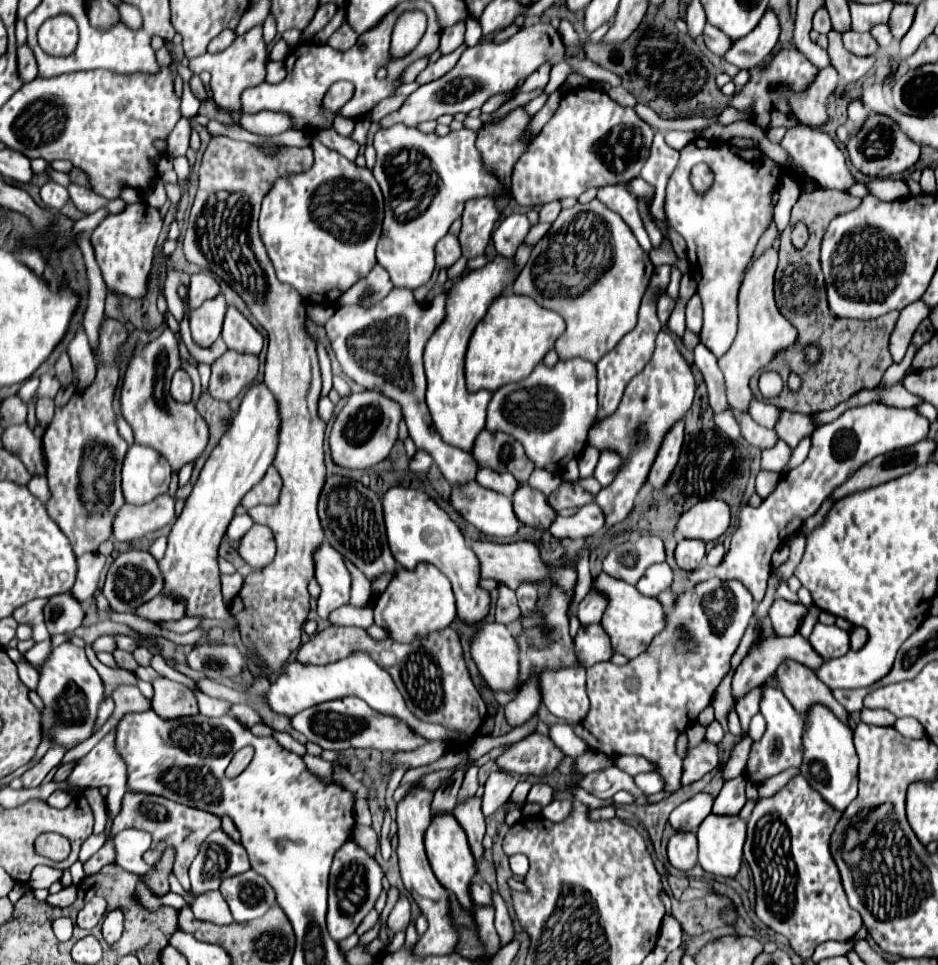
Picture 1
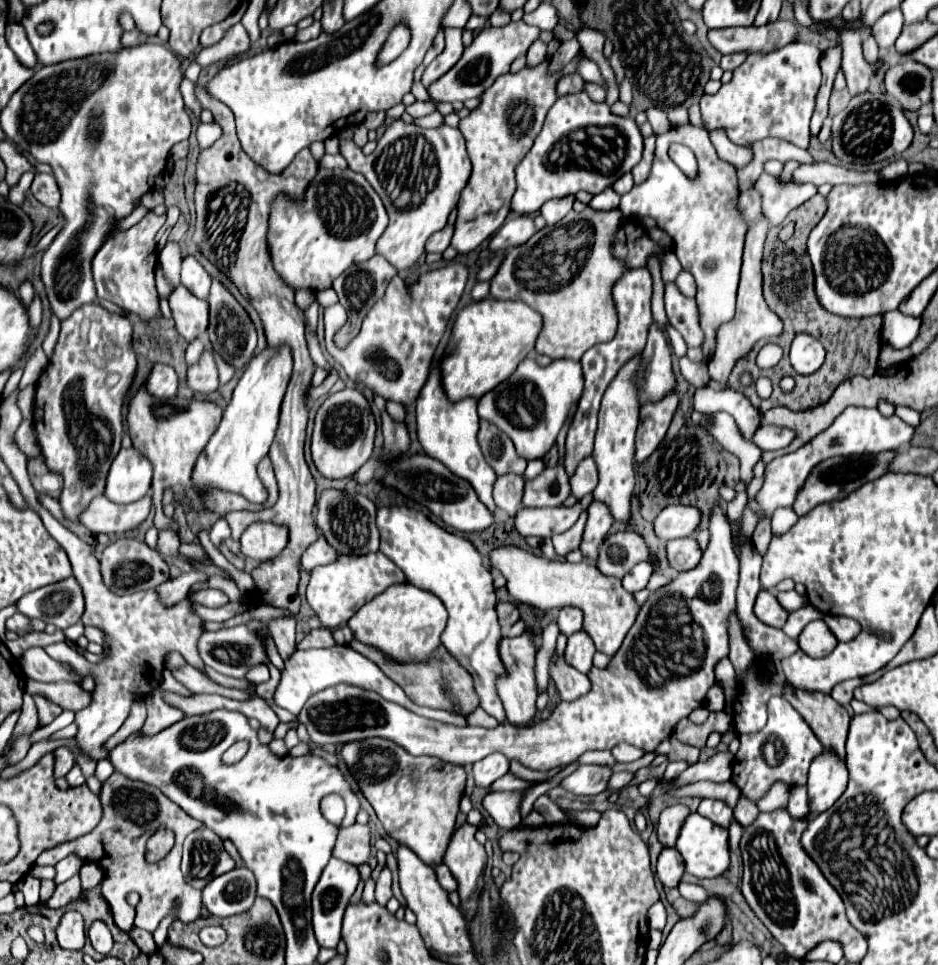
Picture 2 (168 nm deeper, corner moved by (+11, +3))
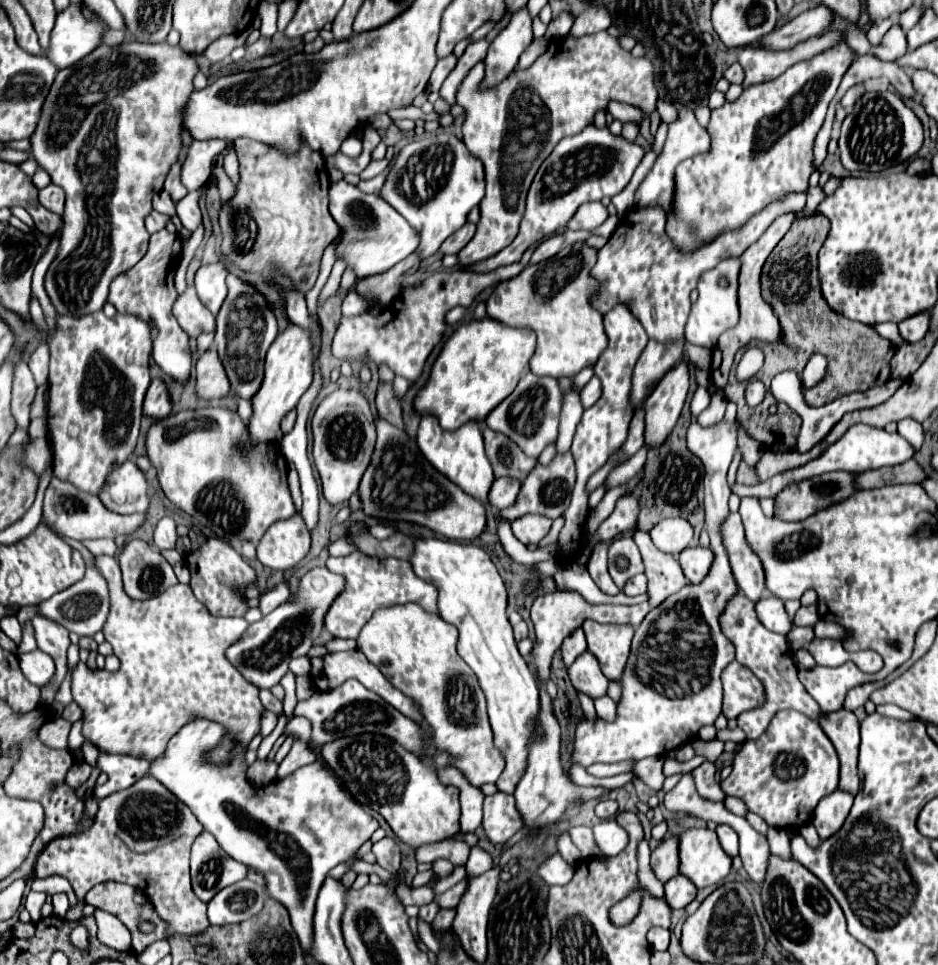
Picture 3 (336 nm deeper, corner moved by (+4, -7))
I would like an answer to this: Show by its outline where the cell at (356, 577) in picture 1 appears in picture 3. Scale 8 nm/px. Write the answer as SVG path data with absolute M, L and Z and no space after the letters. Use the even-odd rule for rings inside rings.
M342 538L342 540L332 542L332 544L328 546L328 550L330 550L330 556L346 556L346 554L352 554L352 552L356 550L356 546L354 546L350 540Z

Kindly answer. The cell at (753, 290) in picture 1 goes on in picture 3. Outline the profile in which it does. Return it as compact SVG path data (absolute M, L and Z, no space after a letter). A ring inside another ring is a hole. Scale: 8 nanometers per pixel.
M788 212L788 214L780 214L772 224L770 228L752 244L748 246L748 250L740 256L740 278L738 278L738 308L740 308L740 322L726 330L718 344L714 346L714 360L712 360L712 382L718 386L718 388L724 388L726 382L728 382L728 374L730 374L730 368L732 368L732 362L734 362L734 356L740 348L744 348L752 338L758 338L758 340L764 340L764 342L774 342L776 338L780 338L780 324L778 324L778 318L772 310L772 306L768 306L760 294L760 272L762 272L762 266L766 262L766 258L770 256L770 252L774 250L774 246L784 238L784 234L790 230L790 226L794 224L796 220L796 212Z

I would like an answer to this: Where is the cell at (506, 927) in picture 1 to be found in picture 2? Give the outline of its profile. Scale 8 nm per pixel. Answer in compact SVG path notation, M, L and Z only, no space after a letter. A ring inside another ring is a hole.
M463 824L453 834L453 840L445 852L445 864L459 882L459 896L467 918L475 916L477 896L483 889L483 870L487 864L485 848L475 840L477 826Z

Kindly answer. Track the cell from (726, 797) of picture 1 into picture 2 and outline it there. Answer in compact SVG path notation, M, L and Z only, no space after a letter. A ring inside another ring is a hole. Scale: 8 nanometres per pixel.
M703 798L701 804L699 804L699 810L697 810L701 816L709 818L711 822L727 828L731 818L733 818L733 810L727 802L723 800L711 800L711 798Z

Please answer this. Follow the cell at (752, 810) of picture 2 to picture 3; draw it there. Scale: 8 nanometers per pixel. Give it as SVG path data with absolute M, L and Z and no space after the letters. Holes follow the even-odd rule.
M770 828L768 830L768 842L770 842L770 850L774 856L778 858L784 858L784 860L790 860L790 836L784 832L784 830L776 830L776 828Z

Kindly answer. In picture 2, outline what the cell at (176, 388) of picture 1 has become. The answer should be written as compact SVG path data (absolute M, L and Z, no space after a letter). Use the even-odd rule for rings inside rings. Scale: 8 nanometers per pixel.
M155 364L147 378L147 388L157 398L173 398L177 394L177 384L177 374L167 364Z

